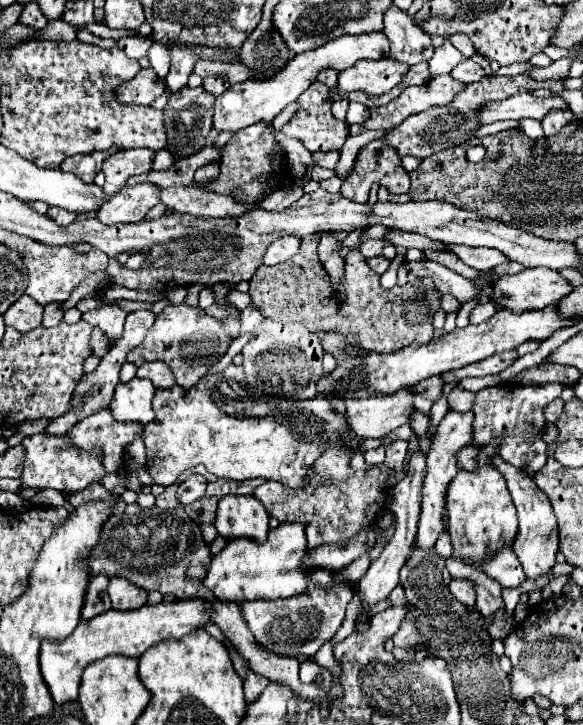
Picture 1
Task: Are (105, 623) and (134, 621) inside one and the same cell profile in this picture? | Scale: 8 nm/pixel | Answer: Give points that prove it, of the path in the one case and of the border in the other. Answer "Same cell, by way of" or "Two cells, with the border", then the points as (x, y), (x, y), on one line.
Same cell, by way of (119, 618)

